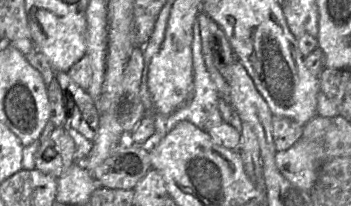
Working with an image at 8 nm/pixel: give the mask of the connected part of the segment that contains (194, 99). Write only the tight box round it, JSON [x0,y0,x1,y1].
[144,19,223,150]

